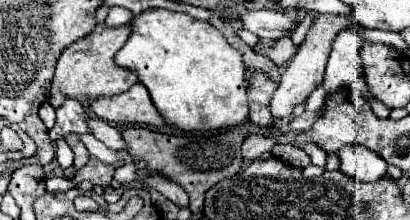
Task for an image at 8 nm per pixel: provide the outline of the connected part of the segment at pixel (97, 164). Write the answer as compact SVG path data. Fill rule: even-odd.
M95 156L89 158L89 162L77 170L77 174L73 176L73 182L79 184L79 182L91 182L93 186L101 186L101 188L107 188L111 184L111 178L113 178L113 172L115 168L119 166L119 162L115 164L105 164L101 160L97 160Z

